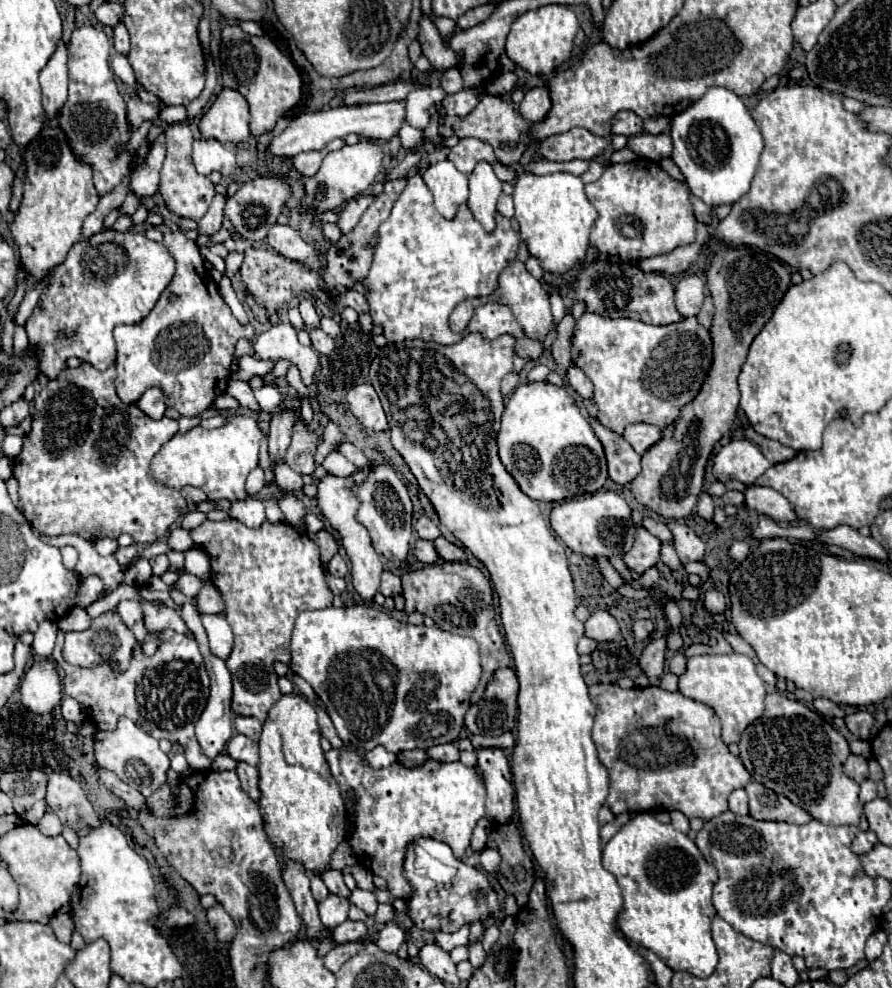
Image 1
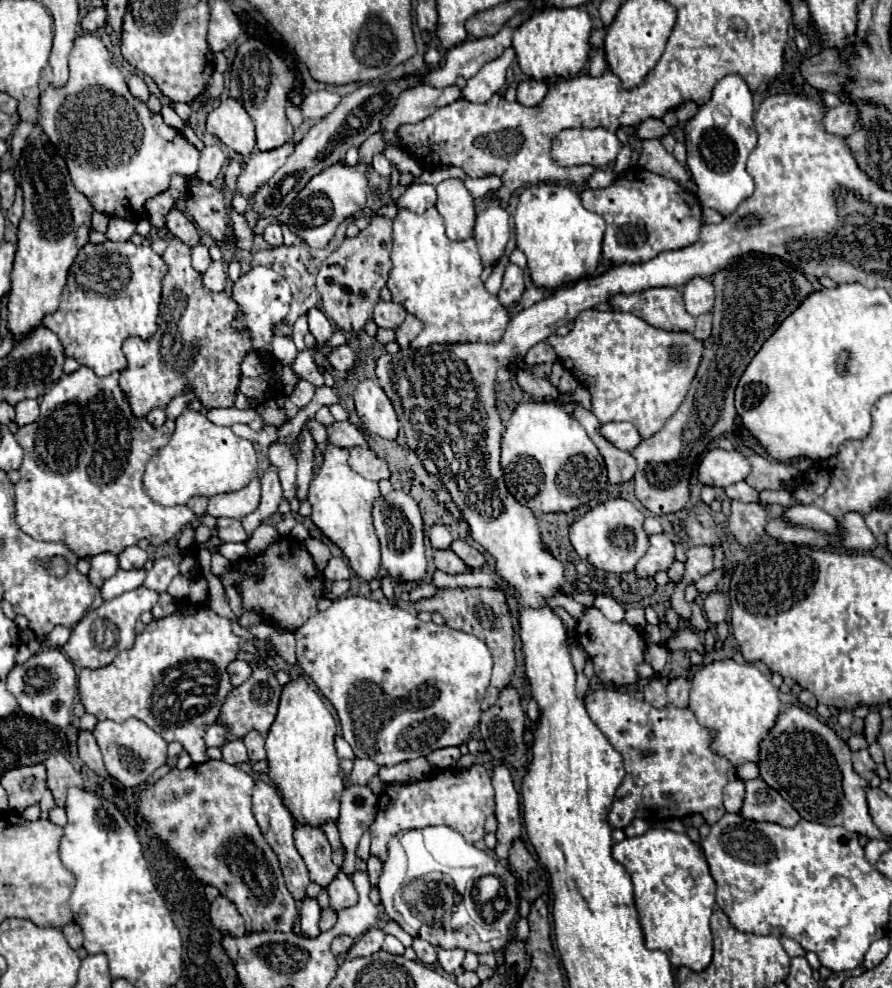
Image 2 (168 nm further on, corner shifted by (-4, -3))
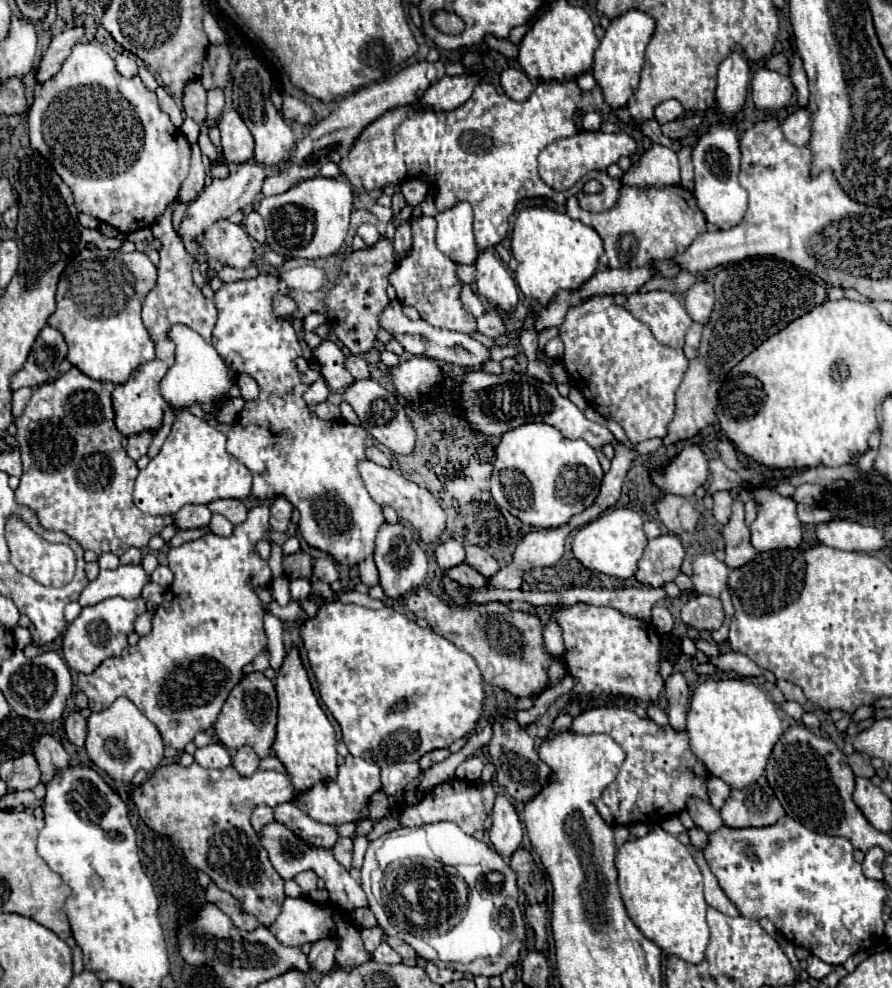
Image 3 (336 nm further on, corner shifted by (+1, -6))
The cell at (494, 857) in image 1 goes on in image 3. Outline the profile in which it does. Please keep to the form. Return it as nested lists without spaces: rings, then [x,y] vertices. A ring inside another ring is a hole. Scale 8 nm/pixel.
[[[497,795],[495,807],[493,807],[493,825],[489,831],[489,839],[499,851],[503,859],[509,859],[513,851],[521,845],[523,839],[523,825],[515,813],[515,807],[505,795]]]

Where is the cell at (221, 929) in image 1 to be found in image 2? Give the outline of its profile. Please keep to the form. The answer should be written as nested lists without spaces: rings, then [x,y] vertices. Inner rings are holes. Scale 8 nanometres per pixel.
[[[222,894],[212,902],[210,918],[212,918],[214,926],[220,932],[230,932],[232,936],[242,936],[246,932],[244,918],[236,910],[236,906],[226,896],[222,896]]]

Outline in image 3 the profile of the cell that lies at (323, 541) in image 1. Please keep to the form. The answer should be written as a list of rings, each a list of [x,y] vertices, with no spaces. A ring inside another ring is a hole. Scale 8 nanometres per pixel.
[[[305,551],[284,556],[282,561],[284,573],[289,579],[311,579],[313,575],[313,557]]]

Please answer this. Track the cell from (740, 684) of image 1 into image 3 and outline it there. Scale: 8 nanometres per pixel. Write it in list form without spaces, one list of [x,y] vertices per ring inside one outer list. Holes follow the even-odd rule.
[[[747,677],[707,679],[697,685],[687,713],[691,749],[711,775],[743,789],[763,775],[773,745],[783,733],[777,705]]]

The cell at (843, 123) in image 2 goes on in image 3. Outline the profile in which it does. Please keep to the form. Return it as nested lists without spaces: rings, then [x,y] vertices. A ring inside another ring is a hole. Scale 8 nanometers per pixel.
[[[805,107],[789,115],[783,123],[783,133],[787,141],[795,145],[807,145],[811,141],[811,111]]]

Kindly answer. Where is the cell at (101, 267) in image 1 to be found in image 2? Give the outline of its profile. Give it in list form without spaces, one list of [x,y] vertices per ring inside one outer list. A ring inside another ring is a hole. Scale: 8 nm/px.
[[[106,240],[104,244],[86,244],[78,252],[78,256],[68,272],[68,282],[62,290],[60,308],[54,314],[44,318],[44,326],[60,336],[66,356],[76,358],[80,364],[92,368],[98,376],[122,372],[126,368],[122,342],[130,336],[150,340],[158,328],[156,326],[158,304],[160,304],[162,278],[164,278],[166,270],[168,270],[168,266],[150,248],[150,244],[136,246],[132,242],[110,242],[110,240]]]

